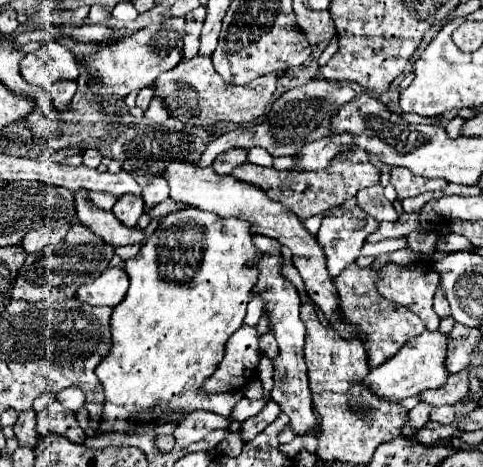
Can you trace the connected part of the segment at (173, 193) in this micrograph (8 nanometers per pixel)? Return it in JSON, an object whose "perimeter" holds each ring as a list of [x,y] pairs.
{"perimeter":[[[170,162],[162,176],[170,184],[170,198],[172,200],[186,202],[194,208],[214,212],[220,218],[230,218],[230,216],[242,218],[242,220],[250,222],[258,234],[270,236],[270,238],[278,240],[282,246],[288,246],[292,250],[292,262],[294,262],[296,270],[300,272],[304,286],[306,286],[306,292],[314,300],[314,304],[330,318],[330,324],[344,338],[350,338],[350,336],[358,338],[360,336],[356,326],[346,322],[346,318],[334,310],[338,306],[338,298],[336,298],[336,288],[332,284],[332,278],[326,270],[324,250],[318,244],[318,240],[314,236],[310,236],[310,232],[302,226],[302,222],[298,220],[298,216],[292,210],[288,210],[280,202],[270,200],[258,186],[250,186],[246,182],[240,182],[234,176],[218,176],[212,168],[196,168],[194,164],[186,164],[186,162]]]}

